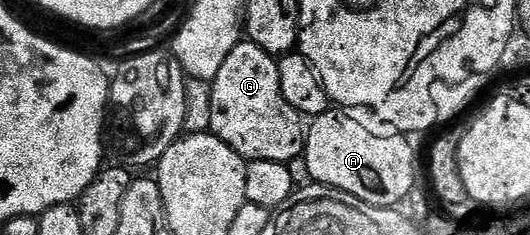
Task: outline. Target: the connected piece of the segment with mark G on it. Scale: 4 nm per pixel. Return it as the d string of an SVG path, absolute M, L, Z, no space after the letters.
M242 40L226 56L218 76L210 83L209 131L245 160L289 162L304 152L306 126L302 115L282 96L280 63L251 40Z

